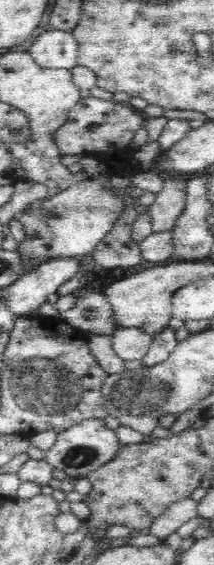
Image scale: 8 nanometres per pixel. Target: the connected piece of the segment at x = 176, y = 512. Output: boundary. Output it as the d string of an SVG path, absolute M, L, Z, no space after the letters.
M189 497L173 503L167 507L159 519L153 521L147 532L165 539L171 533L175 533L187 521L198 516L198 505L197 501Z

